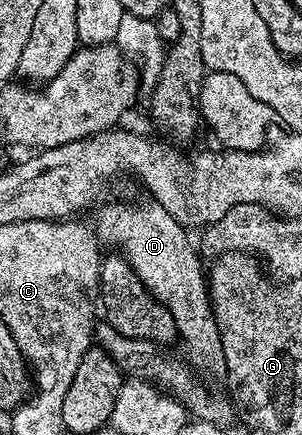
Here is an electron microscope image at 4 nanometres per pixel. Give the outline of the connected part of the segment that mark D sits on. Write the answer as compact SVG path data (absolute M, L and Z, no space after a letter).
M155 201L148 203L108 203L96 215L94 226L101 244L108 243L119 254L123 255L138 277L148 286L148 291L160 303L170 309L176 322L176 334L189 347L187 358L193 367L204 371L224 371L224 350L220 336L220 322L216 320L216 313L212 309L212 296L210 294L210 279L206 274L206 263L198 250L194 239L191 239L189 228L184 227L174 217L168 215L162 205Z

